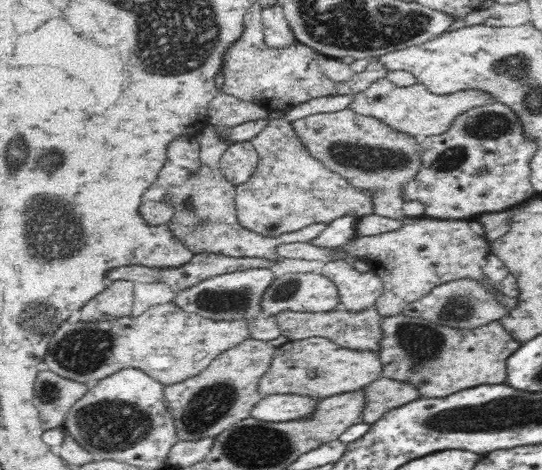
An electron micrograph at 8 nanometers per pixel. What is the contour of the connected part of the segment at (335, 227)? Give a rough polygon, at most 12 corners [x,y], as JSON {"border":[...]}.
{"border":[[344,214],[311,243],[340,248],[357,237],[362,215]]}

